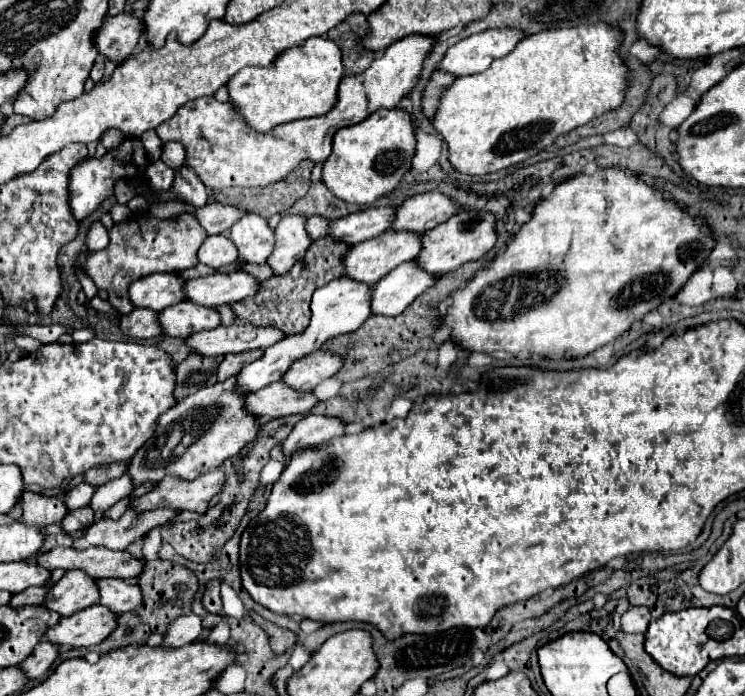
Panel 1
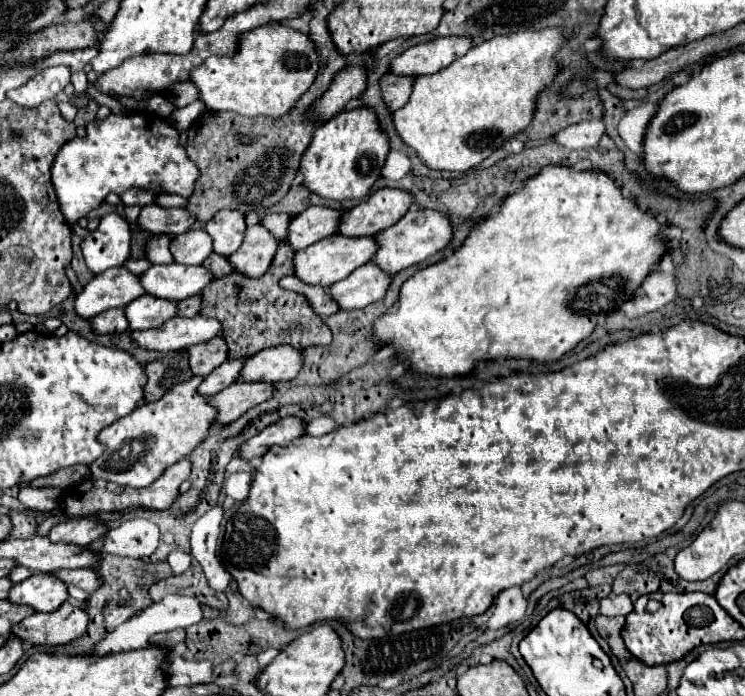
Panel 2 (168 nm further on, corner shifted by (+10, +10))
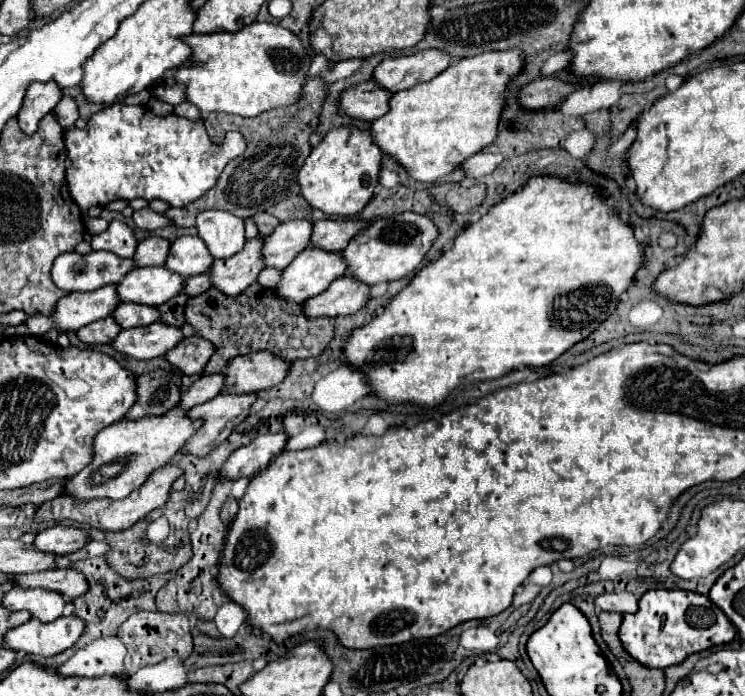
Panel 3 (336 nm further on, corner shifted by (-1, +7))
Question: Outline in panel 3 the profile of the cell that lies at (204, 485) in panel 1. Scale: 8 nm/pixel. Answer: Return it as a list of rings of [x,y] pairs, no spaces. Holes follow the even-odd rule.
[[[163,466],[163,468],[157,468],[149,478],[147,478],[147,484],[143,484],[143,488],[137,488],[135,492],[131,492],[127,498],[123,500],[107,500],[107,498],[101,498],[101,500],[89,500],[89,502],[75,502],[71,500],[69,496],[59,496],[51,502],[45,502],[37,508],[35,512],[35,520],[39,522],[57,522],[61,518],[69,518],[69,520],[75,520],[75,522],[85,522],[85,524],[91,524],[93,528],[99,528],[99,530],[111,530],[111,532],[117,532],[117,530],[125,530],[129,526],[133,526],[139,518],[147,516],[151,510],[163,506],[169,498],[169,490],[171,490],[171,484],[173,480],[181,478],[183,472],[181,468],[177,466]]]

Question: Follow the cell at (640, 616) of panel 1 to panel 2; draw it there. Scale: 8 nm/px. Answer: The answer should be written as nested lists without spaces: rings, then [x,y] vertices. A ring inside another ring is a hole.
[[[608,595],[606,599],[600,601],[600,611],[606,617],[618,617],[618,615],[628,615],[634,609],[632,601],[628,595]]]

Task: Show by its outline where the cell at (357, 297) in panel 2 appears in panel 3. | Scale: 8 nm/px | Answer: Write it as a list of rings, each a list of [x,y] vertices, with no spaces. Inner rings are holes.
[[[341,276],[339,280],[333,280],[331,286],[319,296],[311,296],[311,300],[305,300],[301,308],[307,318],[335,318],[343,314],[355,314],[365,306],[369,298],[371,294],[367,284],[357,282],[349,276]]]

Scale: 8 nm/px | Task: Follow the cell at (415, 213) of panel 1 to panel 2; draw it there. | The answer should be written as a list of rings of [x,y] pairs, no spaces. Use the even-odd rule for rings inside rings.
[[[382,187],[370,195],[368,201],[362,201],[344,213],[340,233],[348,237],[380,233],[380,229],[394,225],[398,217],[404,217],[412,205],[416,205],[416,197],[410,191]]]

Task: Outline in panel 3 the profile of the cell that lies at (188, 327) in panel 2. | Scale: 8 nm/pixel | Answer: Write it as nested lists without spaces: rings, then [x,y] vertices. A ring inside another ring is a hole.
[[[155,322],[141,328],[121,330],[115,336],[115,340],[111,340],[111,346],[119,354],[125,354],[129,358],[149,360],[149,358],[163,356],[167,350],[175,348],[175,344],[183,338],[185,336],[181,334],[179,328],[167,326],[163,322]]]

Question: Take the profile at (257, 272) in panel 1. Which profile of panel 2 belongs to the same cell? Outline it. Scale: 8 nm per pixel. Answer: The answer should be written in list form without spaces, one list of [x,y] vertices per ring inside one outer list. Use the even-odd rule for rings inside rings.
[[[212,253],[212,255],[204,261],[204,267],[206,267],[206,269],[210,269],[216,277],[224,277],[224,275],[230,275],[230,273],[234,273],[234,271],[236,271],[236,269],[232,269],[232,265],[230,265],[228,257],[218,255],[218,253]]]

